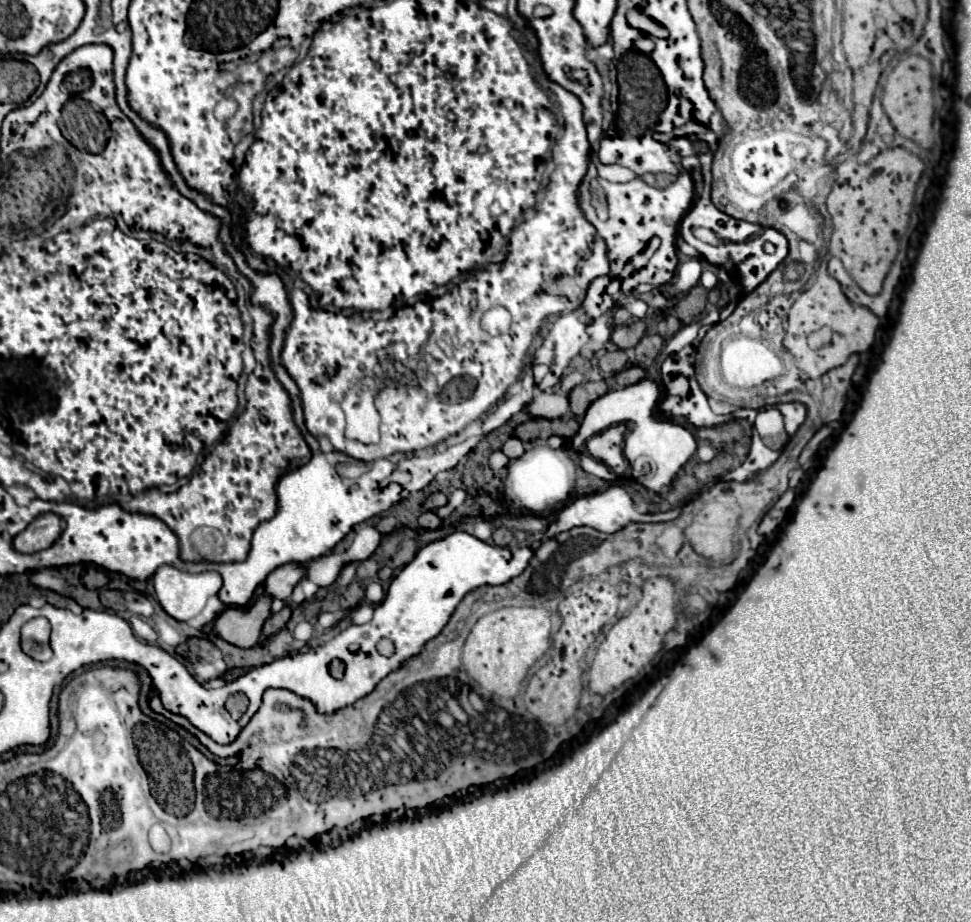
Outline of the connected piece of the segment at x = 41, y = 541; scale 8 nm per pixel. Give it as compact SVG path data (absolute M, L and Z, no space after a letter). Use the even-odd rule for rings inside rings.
M42 513L14 537L14 549L20 553L36 553L48 549L60 535L62 519L56 513Z

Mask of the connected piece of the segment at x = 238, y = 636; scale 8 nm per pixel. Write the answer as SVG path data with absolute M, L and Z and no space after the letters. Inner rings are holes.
M262 595L248 609L230 607L216 617L214 629L230 645L242 649L254 647L262 637L262 625L270 615L270 605L272 605L272 597Z

